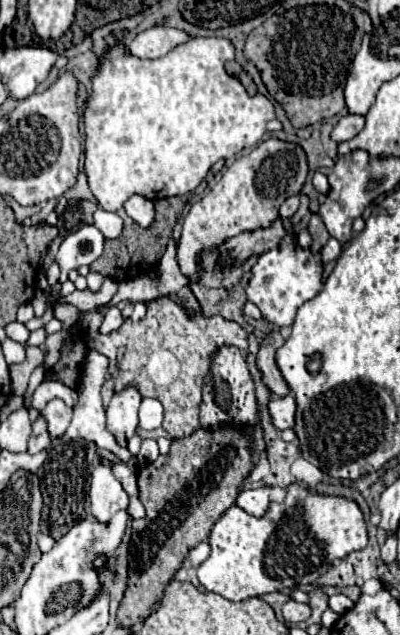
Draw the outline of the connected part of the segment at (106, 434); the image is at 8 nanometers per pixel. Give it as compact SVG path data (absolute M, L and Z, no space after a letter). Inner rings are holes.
M90 351L82 367L82 379L80 379L80 387L78 387L80 401L74 407L72 423L70 423L70 427L68 427L66 433L51 441L50 449L55 448L61 443L67 443L82 437L82 439L94 441L99 448L105 448L111 451L124 463L135 457L127 448L121 447L106 428L106 412L101 397L101 388L105 382L106 369L108 369L108 359L102 353L98 353L98 351Z

